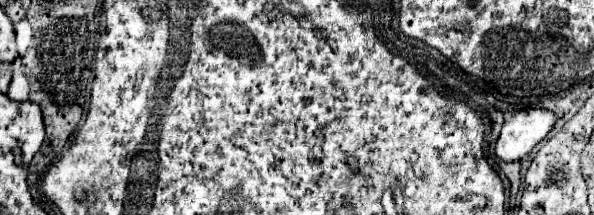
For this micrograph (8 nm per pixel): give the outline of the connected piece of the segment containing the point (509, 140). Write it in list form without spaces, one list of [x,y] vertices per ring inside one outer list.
[[[532,106],[526,110],[514,110],[512,118],[504,122],[500,138],[496,142],[498,158],[504,162],[522,160],[538,142],[548,136],[554,124],[556,116],[546,108]]]

